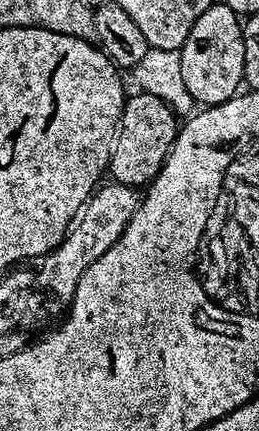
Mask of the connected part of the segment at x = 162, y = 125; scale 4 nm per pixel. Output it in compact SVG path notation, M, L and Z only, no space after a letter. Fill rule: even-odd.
M135 91L132 97L130 94L124 100L119 128L115 130L115 144L111 147L110 180L136 187L150 185L167 161L175 137L179 134L179 126L177 115L169 103L163 103L157 95L142 91Z

